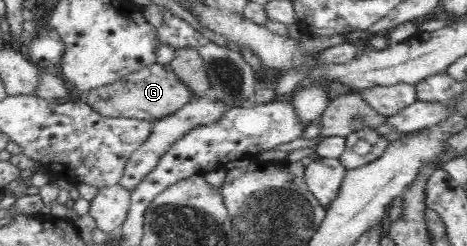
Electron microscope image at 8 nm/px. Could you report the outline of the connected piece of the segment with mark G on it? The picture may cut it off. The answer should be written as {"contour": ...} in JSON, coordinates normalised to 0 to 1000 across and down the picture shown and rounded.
{"contour":[[[328,256],[291,297],[272,305],[261,329],[238,337],[233,350],[208,354],[191,374],[184,419],[225,476],[287,480],[334,496],[370,472],[381,447],[411,415],[413,394],[407,358],[383,321],[364,256],[355,264]]]}

